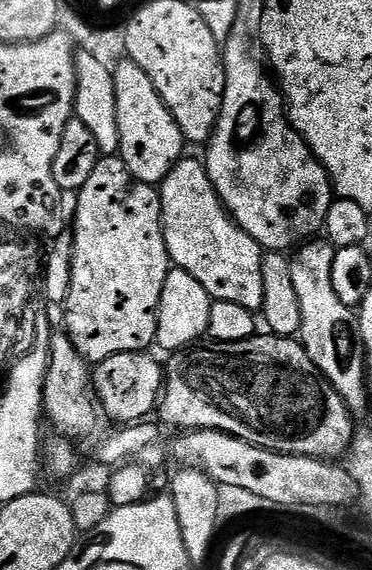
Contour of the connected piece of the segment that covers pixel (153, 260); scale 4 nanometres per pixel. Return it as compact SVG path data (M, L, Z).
M105 155L98 160L95 171L91 171L91 179L83 183L83 187L76 194L77 210L71 213L71 240L73 243L73 258L71 259L71 283L69 284L69 294L65 300L65 324L64 332L71 339L75 351L84 361L96 363L105 361L111 355L120 353L144 353L157 340L157 308L159 299L163 295L163 283L167 283L167 275L171 268L169 252L163 239L163 227L161 226L161 195L154 186L143 183L135 179L130 173L128 167L121 162L120 156Z

